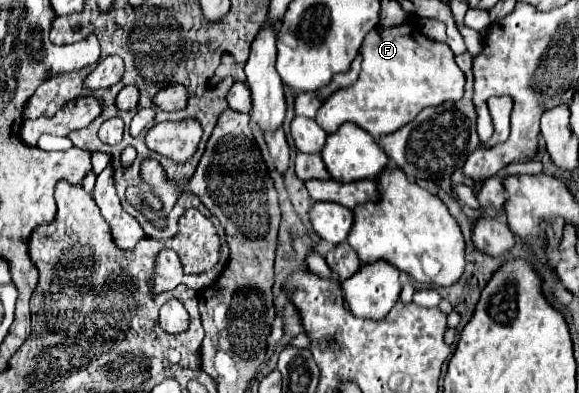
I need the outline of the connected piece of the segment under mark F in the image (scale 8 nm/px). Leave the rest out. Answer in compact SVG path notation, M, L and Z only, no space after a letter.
M395 26L395 28L373 28L361 48L363 54L363 64L361 64L361 74L359 80L349 86L337 90L325 104L323 110L319 110L315 122L327 132L333 134L341 124L353 122L359 128L367 130L373 138L387 136L407 122L411 122L423 108L427 106L441 106L443 102L455 102L463 96L463 86L465 86L465 76L461 68L453 60L453 52L447 44L439 44L429 40L417 26Z

